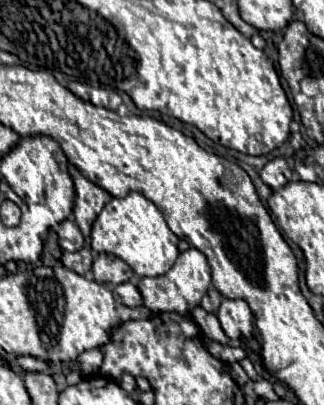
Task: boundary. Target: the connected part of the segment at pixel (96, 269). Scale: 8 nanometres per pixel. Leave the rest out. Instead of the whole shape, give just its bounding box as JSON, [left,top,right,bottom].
[92,253,134,287]

